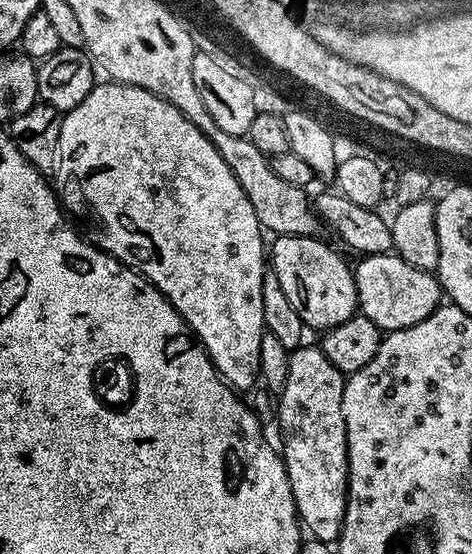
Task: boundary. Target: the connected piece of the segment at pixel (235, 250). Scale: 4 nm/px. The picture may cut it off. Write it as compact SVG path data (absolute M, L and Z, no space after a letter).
M103 81L104 83L97 82L93 86L89 95L76 106L72 111L63 112L60 120L60 136L58 137L58 158L56 161L56 170L54 172L54 190L59 198L61 207L69 216L77 215L80 219L85 219L88 223L93 223L96 228L93 229L92 235L95 246L99 248L103 254L113 255L120 263L126 264L132 271L137 271L141 277L150 280L160 292L163 293L167 299L174 305L174 309L178 314L188 322L188 327L192 331L193 336L198 340L204 352L208 354L209 359L212 360L213 365L216 367L216 372L220 374L220 378L228 384L229 387L235 389L237 392L244 393L247 387L249 389L257 386L260 379L260 350L262 349L262 337L266 334L264 330L264 318L262 317L262 281L264 280L264 272L266 270L266 238L265 232L262 230L258 217L254 213L254 205L250 205L250 197L246 197L246 193L242 189L242 185L238 185L238 177L234 177L234 173L230 173L230 165L226 165L226 161L222 161L222 153L218 153L216 146L212 141L203 135L199 129L192 124L183 113L180 112L174 105L170 105L162 97L158 97L154 93L150 93L141 87L134 85L126 85L125 83L117 83L115 81Z

